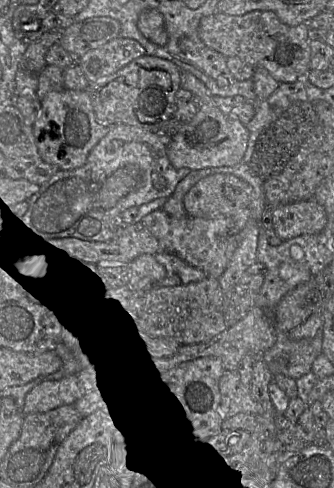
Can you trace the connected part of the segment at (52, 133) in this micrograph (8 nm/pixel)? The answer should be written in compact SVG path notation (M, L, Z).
M61 89L46 94L33 125L41 158L58 170L73 170L84 165L92 148L107 134L109 126L96 120L87 91Z

